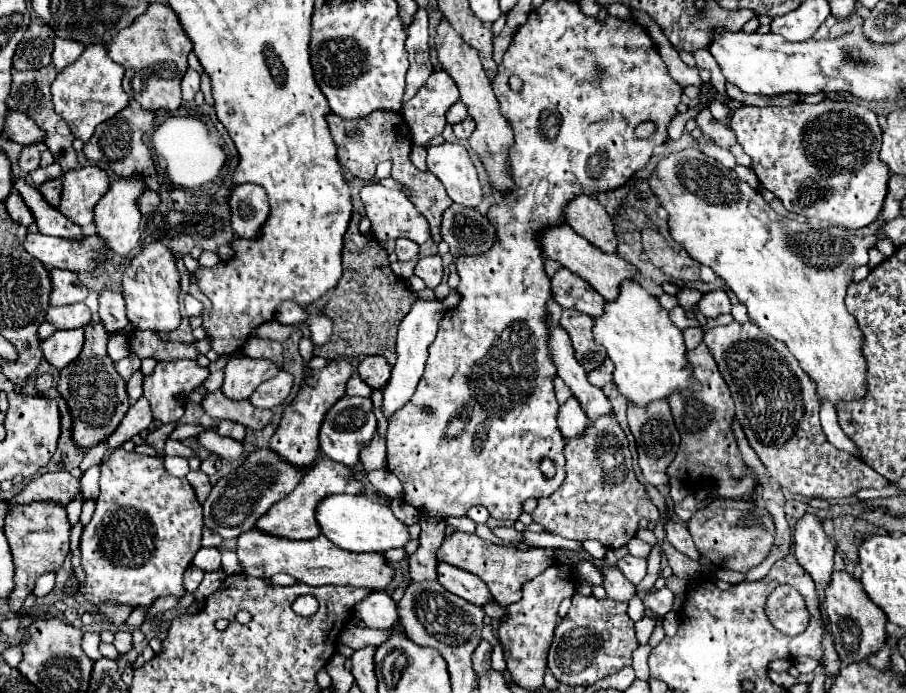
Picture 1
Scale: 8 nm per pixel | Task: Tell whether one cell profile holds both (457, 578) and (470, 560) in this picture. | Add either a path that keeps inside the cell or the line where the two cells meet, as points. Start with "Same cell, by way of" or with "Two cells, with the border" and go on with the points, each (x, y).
Two cells, with the border (440, 562), (449, 563), (449, 565), (465, 569), (465, 571), (478, 576), (478, 578), (482, 579), (482, 582), (486, 583), (493, 597)

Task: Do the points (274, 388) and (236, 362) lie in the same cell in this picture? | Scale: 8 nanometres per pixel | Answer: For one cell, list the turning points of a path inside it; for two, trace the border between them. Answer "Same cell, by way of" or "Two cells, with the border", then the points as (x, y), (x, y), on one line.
Two cells, with the border (249, 399), (253, 391), (261, 383), (276, 377), (283, 370)

